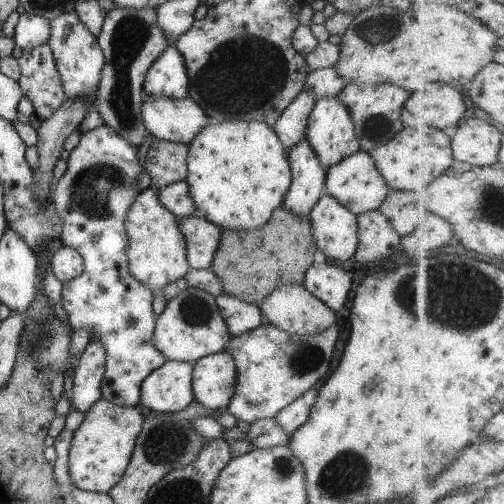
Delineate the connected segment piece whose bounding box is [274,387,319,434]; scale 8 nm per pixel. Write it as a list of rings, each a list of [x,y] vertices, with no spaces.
[[[312,387],[304,394],[301,394],[292,404],[285,406],[274,416],[274,420],[288,432],[292,434],[295,430],[298,430],[302,424],[308,420],[312,406],[316,402],[318,396],[318,390]]]

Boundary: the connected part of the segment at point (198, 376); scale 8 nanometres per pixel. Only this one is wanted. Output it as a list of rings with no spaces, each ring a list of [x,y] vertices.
[[[224,351],[209,354],[194,363],[192,390],[195,401],[222,412],[234,396],[236,386],[234,358]]]

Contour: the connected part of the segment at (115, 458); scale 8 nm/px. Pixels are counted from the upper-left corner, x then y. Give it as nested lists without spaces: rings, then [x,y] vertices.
[[[104,397],[94,402],[72,437],[67,463],[74,484],[94,493],[107,493],[116,486],[130,462],[142,424],[144,416],[136,408],[116,406]]]

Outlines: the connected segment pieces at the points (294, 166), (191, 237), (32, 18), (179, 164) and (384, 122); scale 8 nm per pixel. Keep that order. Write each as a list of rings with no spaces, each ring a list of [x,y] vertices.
[[[300,140],[288,154],[292,184],[281,206],[288,208],[296,216],[310,218],[312,208],[325,194],[324,183],[327,171],[320,164],[316,152],[307,140]]]
[[[195,215],[180,218],[178,226],[187,240],[187,259],[191,268],[209,268],[218,250],[222,229]]]
[[[25,12],[19,16],[15,27],[13,39],[16,46],[26,49],[46,44],[50,38],[50,26],[48,19]]]
[[[153,138],[143,163],[152,186],[162,189],[185,181],[188,176],[188,151],[189,145]]]
[[[347,84],[338,94],[338,100],[348,108],[350,118],[360,141],[362,151],[372,152],[376,146],[384,144],[394,138],[404,126],[401,121],[402,106],[410,96],[410,90],[394,84]]]

